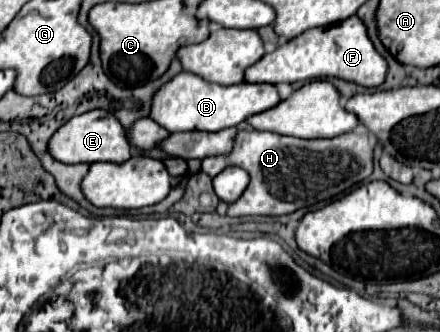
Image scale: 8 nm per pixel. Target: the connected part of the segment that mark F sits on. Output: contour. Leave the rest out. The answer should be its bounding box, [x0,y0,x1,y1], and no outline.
[245,16,387,88]

